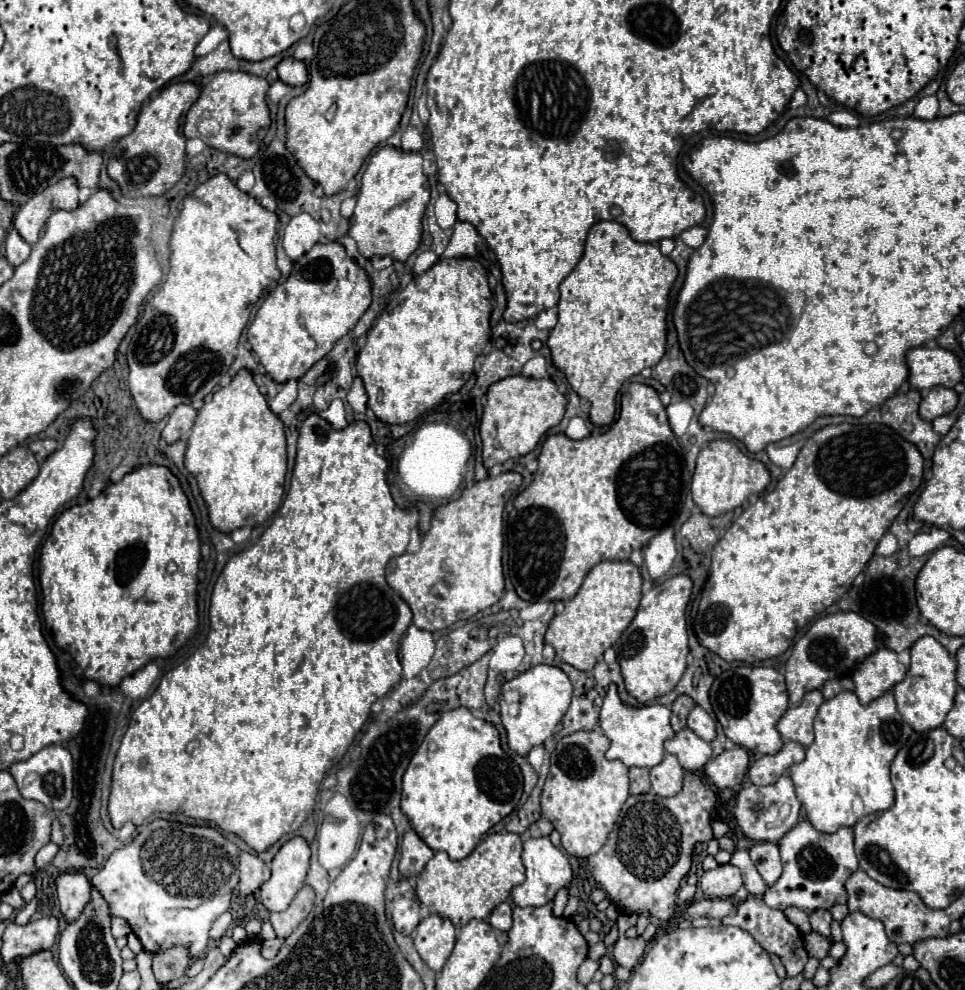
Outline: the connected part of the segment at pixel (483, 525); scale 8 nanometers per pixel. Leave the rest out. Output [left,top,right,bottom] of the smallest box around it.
[386,473,522,631]

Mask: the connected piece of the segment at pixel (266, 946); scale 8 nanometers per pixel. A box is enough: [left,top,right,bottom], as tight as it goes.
[262,937,282,959]

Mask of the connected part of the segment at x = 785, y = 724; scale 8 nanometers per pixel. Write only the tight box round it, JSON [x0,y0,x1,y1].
[778,691,824,747]

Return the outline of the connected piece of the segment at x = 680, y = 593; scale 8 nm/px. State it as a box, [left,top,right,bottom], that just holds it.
[614,575,692,703]

